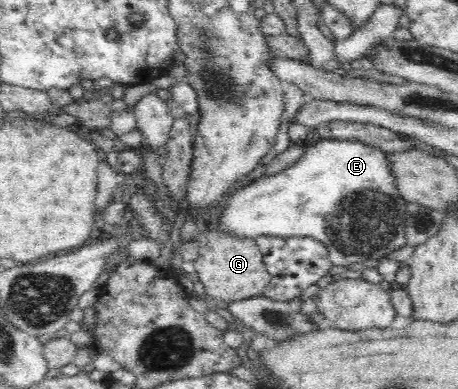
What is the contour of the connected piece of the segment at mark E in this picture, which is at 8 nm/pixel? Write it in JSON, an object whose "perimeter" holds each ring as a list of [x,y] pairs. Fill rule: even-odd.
{"perimeter":[[[310,139],[308,152],[294,166],[277,173],[264,174],[239,189],[227,199],[226,208],[216,230],[248,241],[260,237],[315,238],[329,250],[330,260],[337,266],[363,263],[382,257],[406,245],[403,212],[405,200],[393,185],[385,153],[361,142],[349,140]]]}

